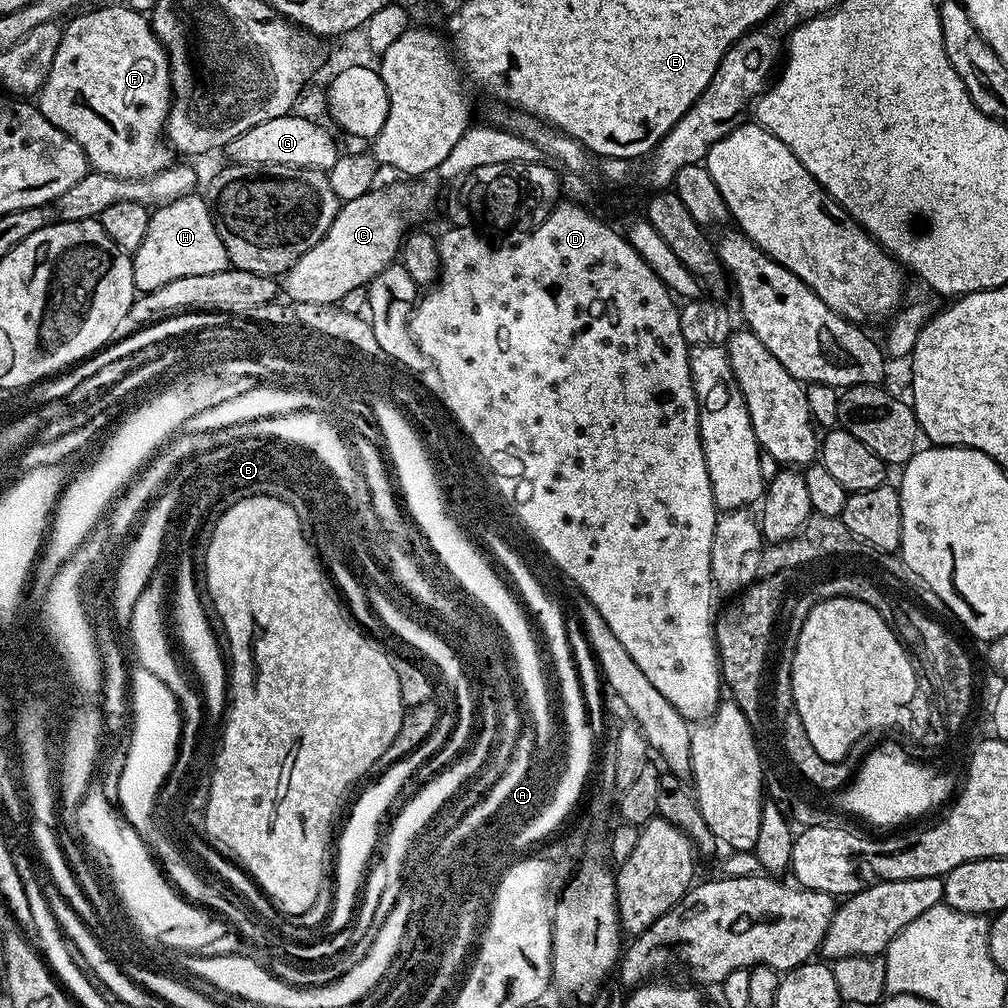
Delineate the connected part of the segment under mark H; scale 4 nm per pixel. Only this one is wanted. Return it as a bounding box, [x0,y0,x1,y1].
[132,194,229,293]

